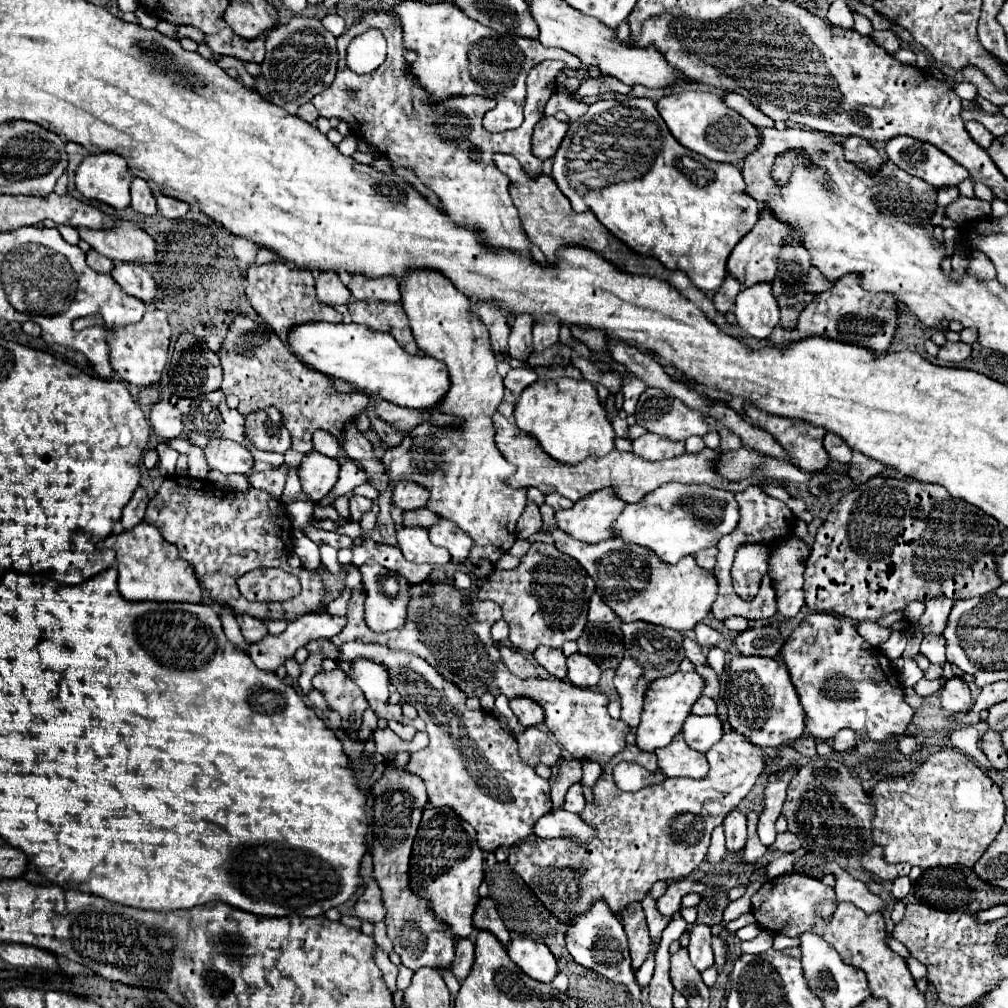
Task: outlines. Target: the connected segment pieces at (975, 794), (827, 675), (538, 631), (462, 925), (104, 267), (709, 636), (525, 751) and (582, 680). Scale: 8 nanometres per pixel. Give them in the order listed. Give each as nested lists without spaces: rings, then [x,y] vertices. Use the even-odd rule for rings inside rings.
[[[945,748],[927,756],[921,766],[917,766],[905,776],[887,776],[879,780],[869,790],[869,798],[875,806],[875,816],[871,822],[873,844],[883,848],[885,862],[889,864],[907,862],[919,868],[935,868],[951,864],[963,864],[971,868],[1001,830],[1005,816],[1001,788],[969,756],[953,748]]]
[[[809,614],[793,630],[781,656],[805,708],[805,728],[817,740],[833,740],[839,730],[851,728],[875,742],[885,742],[891,736],[903,736],[911,724],[915,710],[905,702],[897,670],[889,668],[881,650],[869,646],[857,634],[851,620]]]
[[[533,542],[529,552],[521,558],[521,564],[515,570],[495,570],[487,582],[477,592],[481,600],[493,600],[503,610],[503,620],[509,624],[509,640],[515,650],[523,654],[533,654],[533,650],[541,644],[551,648],[561,648],[569,640],[577,640],[587,624],[587,604],[591,594],[595,592],[595,582],[573,558],[557,552],[553,544]]]
[[[425,808],[409,868],[411,892],[429,900],[435,918],[447,924],[453,936],[469,938],[473,932],[471,916],[479,902],[477,888],[483,882],[483,852],[477,846],[475,830],[461,818],[445,814],[441,808]]]
[[[89,250],[87,252],[87,264],[93,268],[93,270],[97,270],[97,272],[103,272],[103,274],[109,274],[111,270],[113,270],[113,260],[109,260],[109,258],[105,258],[105,256],[99,256],[95,250]]]
[[[697,624],[693,634],[695,634],[695,640],[699,642],[699,646],[707,646],[707,648],[717,646],[717,642],[721,642],[721,638],[723,638],[721,634],[717,634],[717,630],[713,630],[707,624]]]
[[[527,728],[517,738],[517,742],[519,742],[521,758],[533,768],[537,764],[545,764],[545,766],[553,768],[561,760],[561,746],[555,740],[551,740],[549,734],[541,732],[537,728]]]
[[[571,654],[567,658],[567,680],[577,688],[595,688],[601,678],[601,668],[583,654]]]

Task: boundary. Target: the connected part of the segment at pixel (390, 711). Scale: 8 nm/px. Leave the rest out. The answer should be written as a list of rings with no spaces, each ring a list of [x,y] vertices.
[[[355,660],[349,678],[363,690],[369,708],[377,718],[398,721],[402,717],[399,704],[389,704],[389,672],[375,662]]]

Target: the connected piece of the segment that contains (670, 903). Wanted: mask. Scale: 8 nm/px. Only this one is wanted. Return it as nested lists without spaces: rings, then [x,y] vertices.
[[[687,878],[687,880],[677,880],[677,882],[671,882],[667,892],[657,900],[657,908],[663,916],[673,916],[675,912],[681,910],[681,900],[683,896],[691,894],[691,892],[697,892],[701,896],[707,896],[707,886],[693,880],[693,878]]]

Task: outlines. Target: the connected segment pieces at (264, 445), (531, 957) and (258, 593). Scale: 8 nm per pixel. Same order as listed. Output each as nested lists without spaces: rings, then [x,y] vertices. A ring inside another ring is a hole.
[[[259,408],[245,416],[245,434],[257,450],[281,452],[291,446],[291,436],[281,422],[281,414],[275,408]]]
[[[513,938],[507,952],[527,976],[539,982],[551,982],[559,972],[551,950],[543,942],[535,942],[531,938]]]
[[[251,570],[239,578],[239,592],[247,600],[257,602],[285,602],[299,594],[299,582],[293,574],[279,574],[279,570]]]

